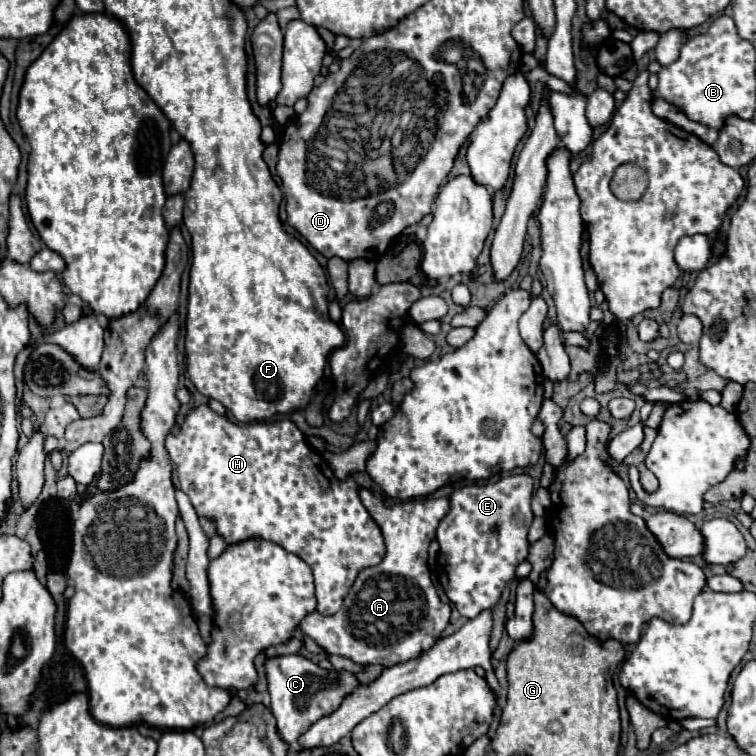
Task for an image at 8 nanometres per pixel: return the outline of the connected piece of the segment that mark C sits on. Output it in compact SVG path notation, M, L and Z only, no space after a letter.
M300 654L270 658L266 662L266 676L268 692L272 698L272 714L276 718L282 740L288 744L294 744L300 734L304 734L316 720L338 710L346 694L354 692L362 684L352 672L342 670L336 674L336 670L324 670Z

